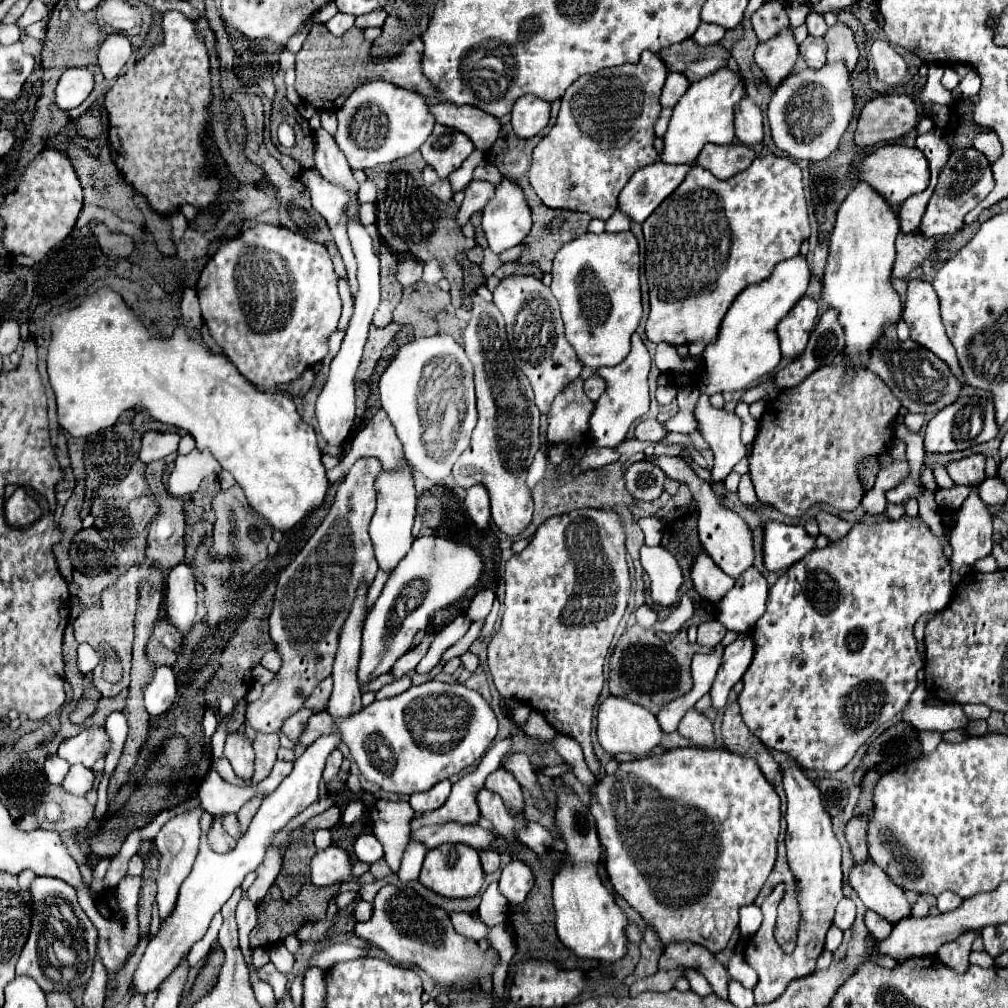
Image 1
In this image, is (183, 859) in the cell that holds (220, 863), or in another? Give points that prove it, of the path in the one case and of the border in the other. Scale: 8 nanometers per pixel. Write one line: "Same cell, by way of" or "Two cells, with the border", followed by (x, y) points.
Two cells, with the border (161, 923), (164, 923), (174, 912), (180, 886), (188, 878), (190, 872), (192, 872), (194, 862), (198, 857), (201, 844), (201, 819), (205, 812)

